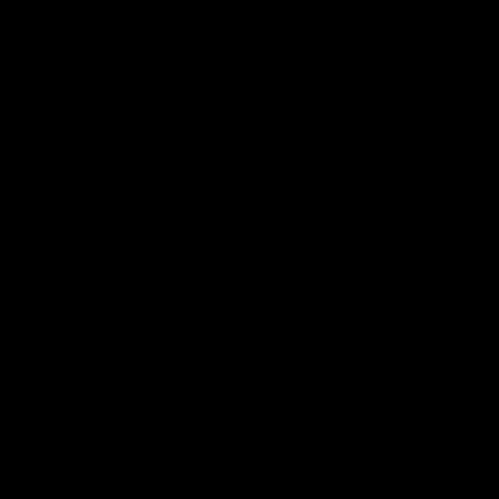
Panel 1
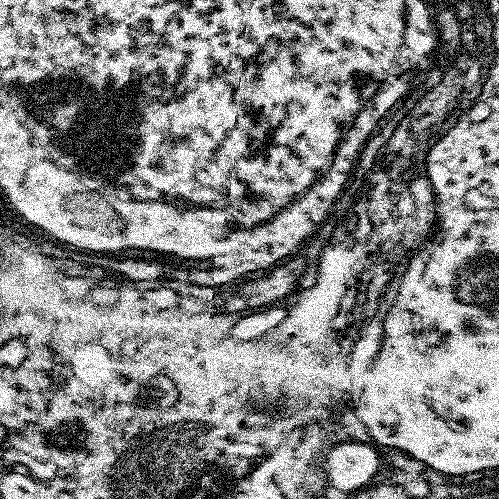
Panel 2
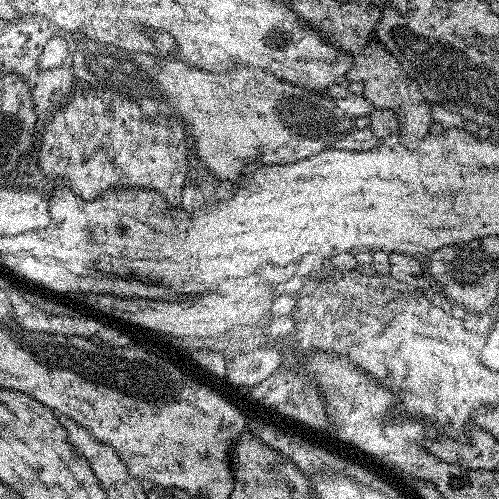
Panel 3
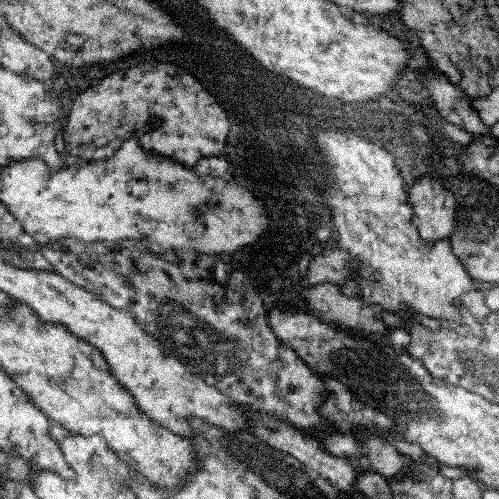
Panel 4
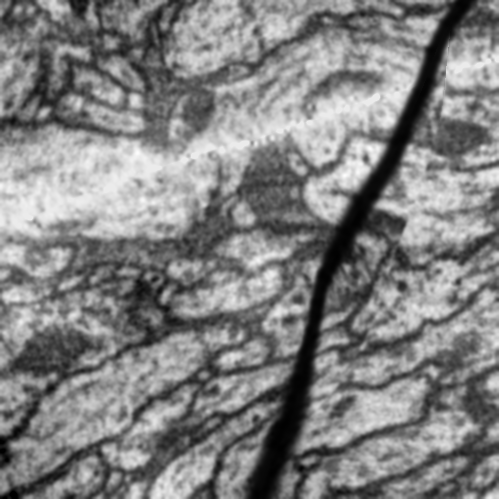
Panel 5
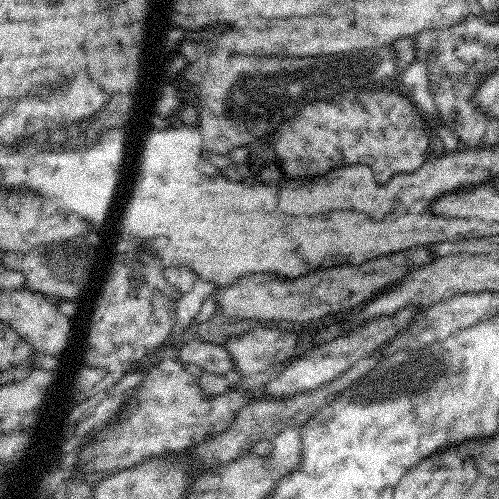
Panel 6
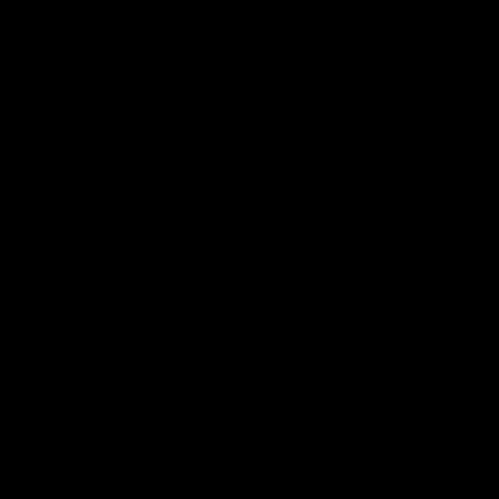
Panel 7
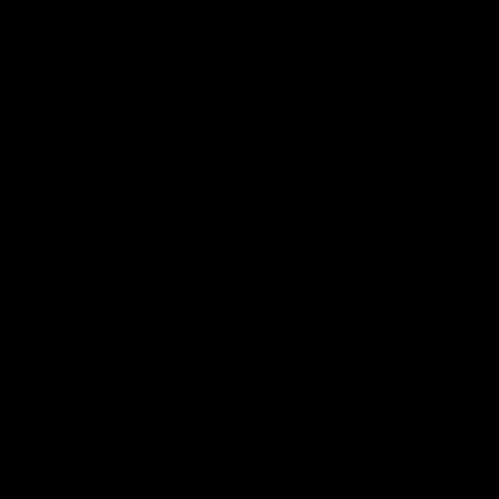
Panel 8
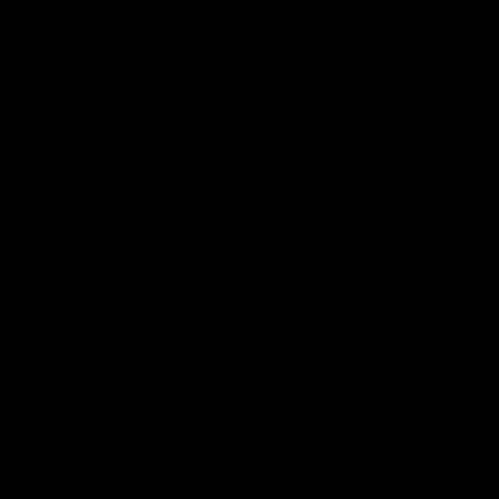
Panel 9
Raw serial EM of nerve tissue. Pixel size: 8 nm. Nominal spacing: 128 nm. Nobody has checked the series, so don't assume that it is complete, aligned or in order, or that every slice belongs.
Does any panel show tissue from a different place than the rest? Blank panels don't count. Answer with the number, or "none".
2

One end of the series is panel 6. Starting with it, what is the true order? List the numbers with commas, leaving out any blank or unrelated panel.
6, 3, 5, 4

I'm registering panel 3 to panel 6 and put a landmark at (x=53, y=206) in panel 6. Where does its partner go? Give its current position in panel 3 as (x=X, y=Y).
(x=479, y=216)

